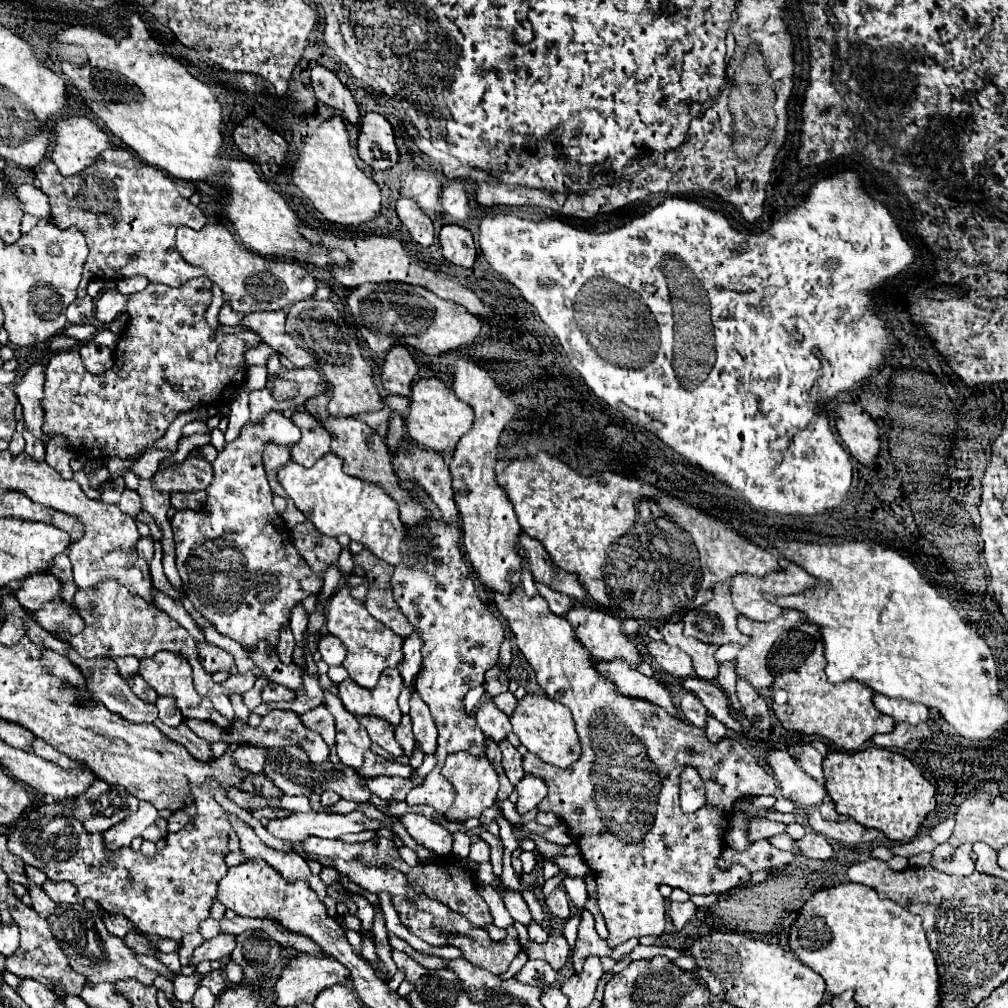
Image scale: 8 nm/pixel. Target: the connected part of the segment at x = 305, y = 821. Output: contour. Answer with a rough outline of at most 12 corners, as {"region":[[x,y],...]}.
{"region":[[362,812],[290,814],[270,820],[280,840],[340,838],[378,830],[382,822]]}

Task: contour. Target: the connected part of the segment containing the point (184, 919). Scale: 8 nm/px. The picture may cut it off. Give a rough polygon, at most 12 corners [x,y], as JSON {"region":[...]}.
{"region":[[26,812],[8,850],[142,934],[182,942],[226,876],[228,812],[146,858],[62,814]]}

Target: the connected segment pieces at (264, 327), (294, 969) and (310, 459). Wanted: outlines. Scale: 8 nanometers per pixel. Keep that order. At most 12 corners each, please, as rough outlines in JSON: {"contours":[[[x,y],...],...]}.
{"contours":[[[284,310],[246,314],[240,326],[254,330],[296,366],[314,356],[284,330]],[[298,954],[274,986],[278,1006],[312,1004],[320,990],[350,984],[334,956]],[[308,412],[292,422],[302,432],[290,450],[294,462],[312,466],[330,452],[330,434]]]}

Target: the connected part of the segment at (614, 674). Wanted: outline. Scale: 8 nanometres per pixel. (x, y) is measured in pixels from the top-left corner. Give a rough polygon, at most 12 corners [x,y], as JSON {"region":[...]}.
{"region":[[626,660],[600,662],[618,692],[644,698],[678,716],[668,688]]}

